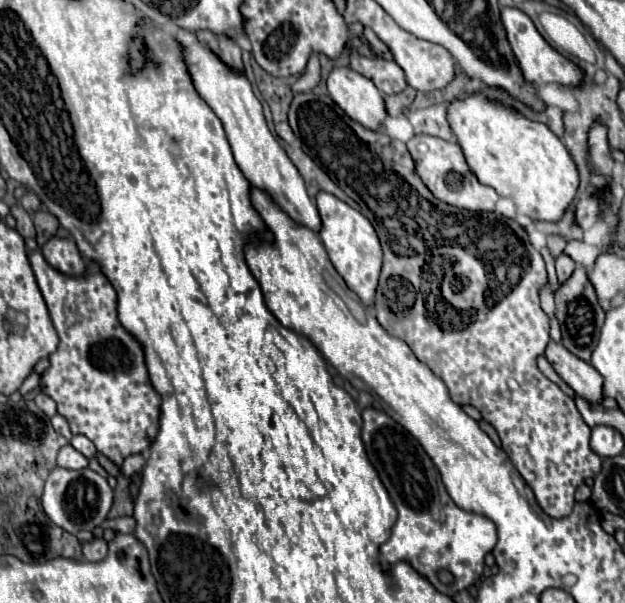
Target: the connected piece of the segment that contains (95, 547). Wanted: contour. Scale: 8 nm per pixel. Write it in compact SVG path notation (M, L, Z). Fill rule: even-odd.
M96 538L88 544L82 544L82 552L88 562L100 562L102 558L106 558L106 550L108 550L108 544L104 538Z

